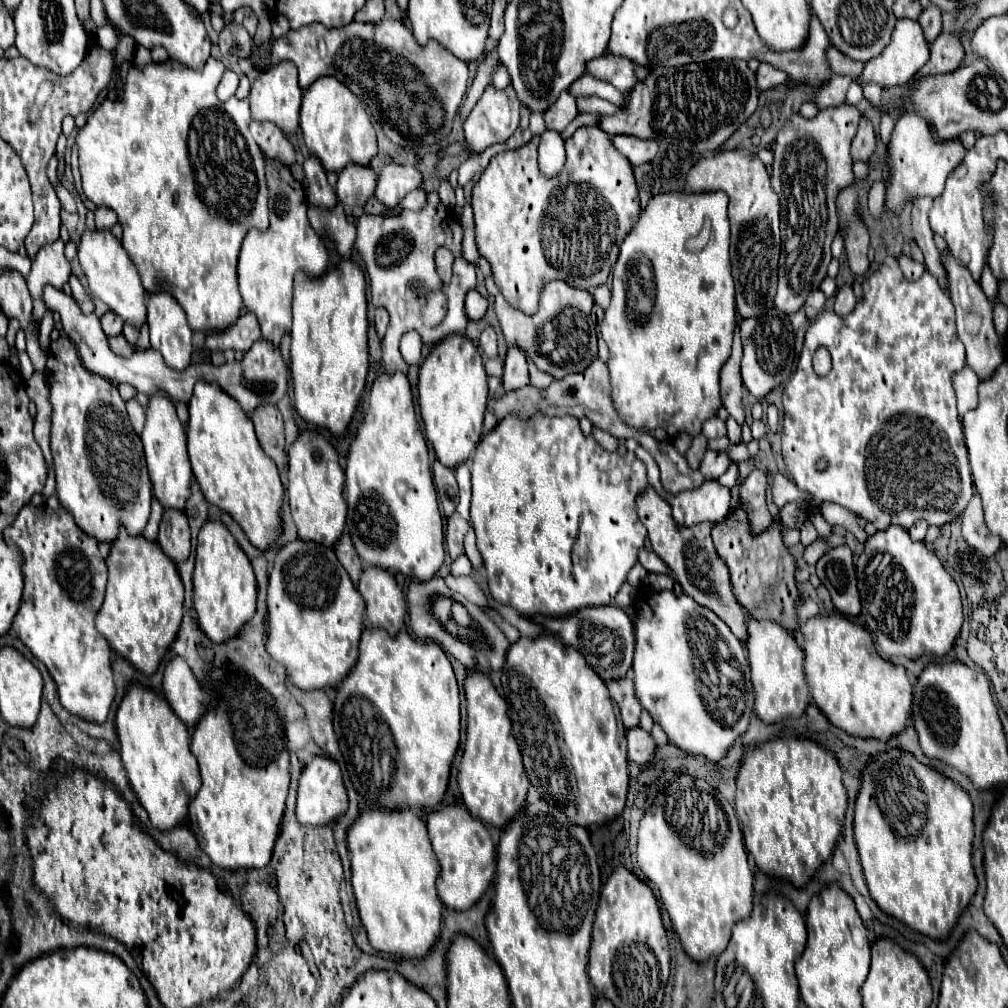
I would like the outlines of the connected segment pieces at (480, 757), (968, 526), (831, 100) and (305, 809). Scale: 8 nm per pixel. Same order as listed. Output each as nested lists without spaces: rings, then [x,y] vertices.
[[[469,672],[465,680],[467,694],[467,738],[459,770],[459,788],[465,808],[481,822],[505,828],[525,806],[529,778],[523,768],[519,746],[511,734],[511,720],[505,700],[497,694],[493,682],[483,672]]]
[[[975,492],[969,500],[969,506],[961,514],[961,532],[963,538],[977,550],[981,550],[985,556],[993,556],[1001,548],[1001,538],[989,532],[989,528],[983,522],[983,506],[981,498]]]
[[[833,74],[831,80],[819,88],[817,94],[817,108],[827,108],[827,106],[841,106],[845,102],[845,92],[851,84],[851,76],[837,76]]]
[[[315,756],[301,772],[299,790],[297,790],[297,820],[305,826],[325,826],[331,820],[335,822],[341,814],[345,814],[347,806],[347,792],[341,778],[341,768],[337,762],[325,756]]]

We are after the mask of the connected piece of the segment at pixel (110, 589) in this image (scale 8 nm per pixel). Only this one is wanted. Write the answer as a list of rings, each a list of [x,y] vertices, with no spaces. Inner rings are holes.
[[[121,528],[107,558],[109,582],[95,628],[107,638],[113,652],[129,660],[139,672],[153,674],[177,636],[183,618],[183,584],[175,564],[155,542],[129,536]]]

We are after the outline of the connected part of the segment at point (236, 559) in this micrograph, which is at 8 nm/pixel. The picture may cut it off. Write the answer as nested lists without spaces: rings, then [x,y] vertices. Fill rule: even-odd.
[[[221,520],[205,522],[197,538],[197,558],[193,572],[193,608],[197,612],[197,624],[213,642],[231,640],[239,634],[241,626],[253,618],[255,604],[257,586],[249,558]]]

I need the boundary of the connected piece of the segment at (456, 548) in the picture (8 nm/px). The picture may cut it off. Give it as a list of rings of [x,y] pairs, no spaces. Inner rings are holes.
[[[455,512],[447,518],[447,530],[445,530],[445,548],[451,556],[451,560],[457,560],[461,554],[465,554],[463,550],[463,538],[469,530],[469,524]]]

